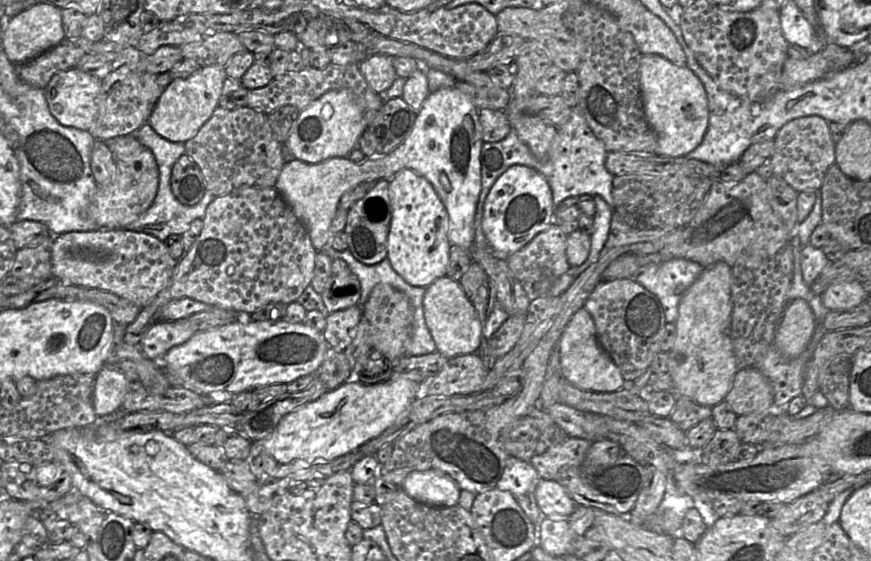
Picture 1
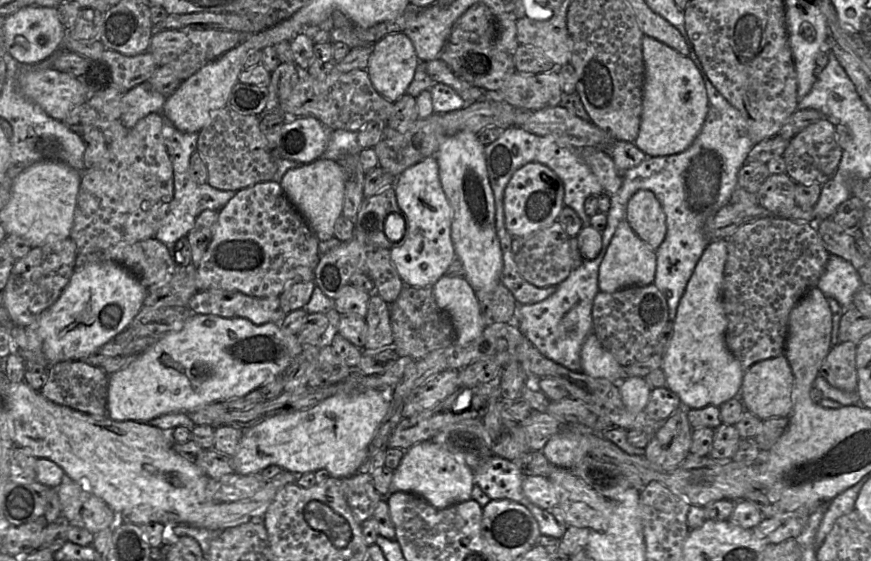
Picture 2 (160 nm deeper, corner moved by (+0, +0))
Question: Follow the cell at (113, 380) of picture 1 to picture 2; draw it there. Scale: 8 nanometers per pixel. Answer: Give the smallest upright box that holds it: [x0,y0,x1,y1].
[107,314,303,422]

